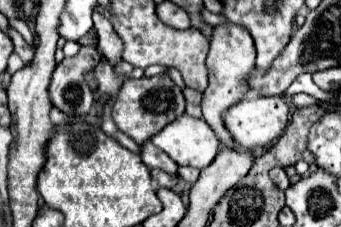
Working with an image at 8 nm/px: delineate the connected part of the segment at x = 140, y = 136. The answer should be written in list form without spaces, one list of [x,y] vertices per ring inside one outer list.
[[[143,76],[139,80],[127,78],[121,86],[119,96],[113,104],[113,120],[121,132],[125,132],[129,138],[133,138],[137,144],[147,142],[155,132],[163,130],[169,122],[179,118],[185,112],[185,98],[181,88],[167,76]]]

